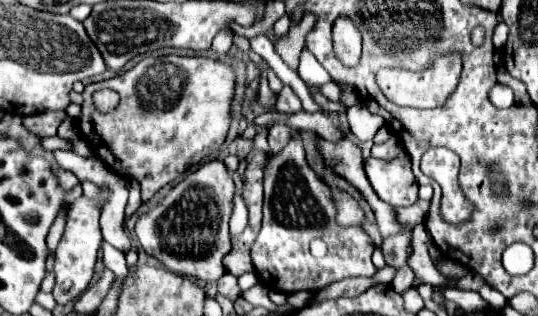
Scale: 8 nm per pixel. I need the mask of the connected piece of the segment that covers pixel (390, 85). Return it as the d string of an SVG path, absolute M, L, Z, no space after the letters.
M449 52L439 56L429 70L409 72L399 68L383 68L377 72L377 84L381 92L397 106L413 106L413 108L437 108L447 102L447 98L455 92L461 76L461 56Z

